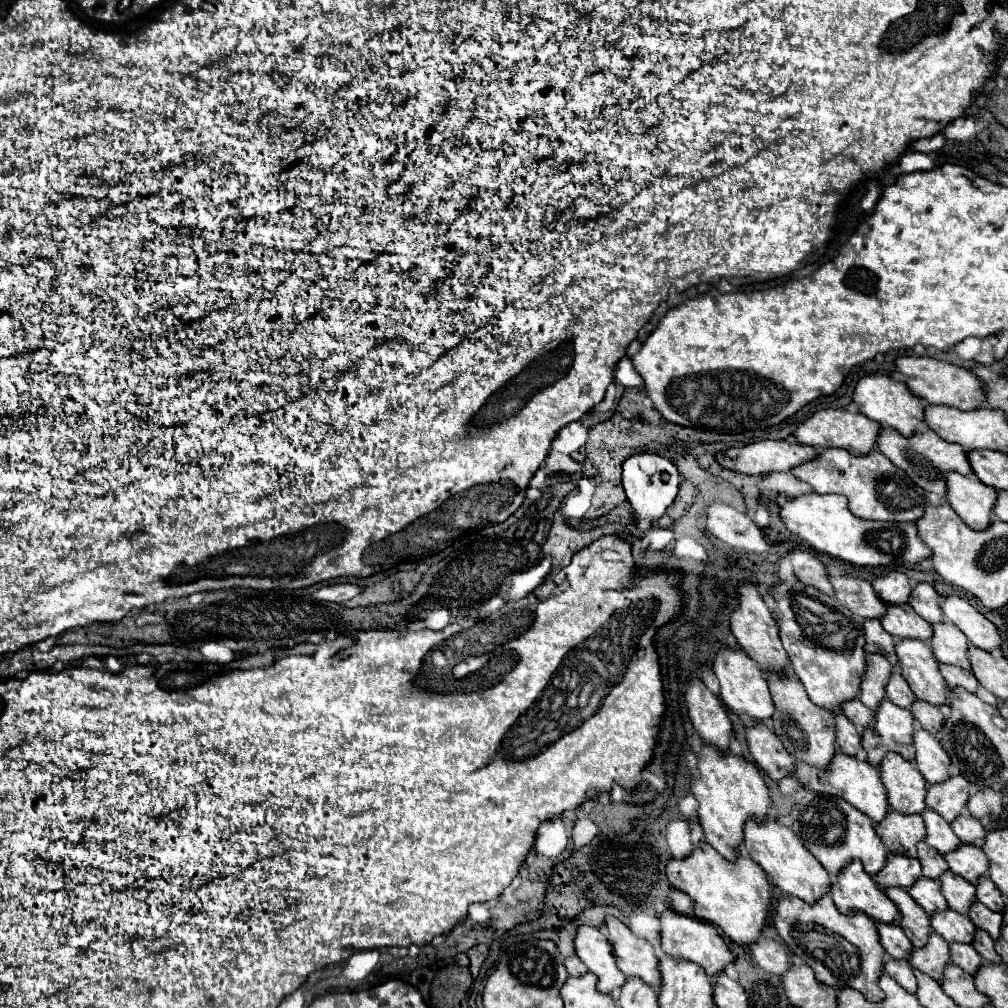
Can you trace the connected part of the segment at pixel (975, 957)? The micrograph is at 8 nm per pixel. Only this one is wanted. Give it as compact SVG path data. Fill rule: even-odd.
M951 944L951 960L953 964L957 964L959 968L963 968L963 972L967 974L975 974L981 966L983 966L983 958L975 952L975 948L969 944Z

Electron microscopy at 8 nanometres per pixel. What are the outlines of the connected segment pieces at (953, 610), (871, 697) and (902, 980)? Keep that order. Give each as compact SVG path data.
M947 596L941 604L941 610L949 622L959 626L967 634L967 638L971 640L971 644L975 648L981 648L987 652L1001 648L1001 636L999 636L995 624L991 620L987 620L967 600L963 600L959 596Z
M867 654L867 672L863 676L859 700L873 712L877 712L881 700L885 698L885 686L891 676L891 670L893 670L893 666L889 664L889 660L885 656Z
M889 960L885 964L885 974L889 974L893 980L897 980L907 992L917 992L917 980L913 976L913 968L905 960Z

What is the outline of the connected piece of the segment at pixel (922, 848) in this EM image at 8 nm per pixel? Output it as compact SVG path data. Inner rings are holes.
M919 842L919 844L917 844L917 850L919 850L919 856L917 856L917 858L919 858L921 866L923 866L923 876L925 876L925 878L937 880L943 872L949 870L945 858L943 858L939 852L935 852L935 848L927 846L925 842Z

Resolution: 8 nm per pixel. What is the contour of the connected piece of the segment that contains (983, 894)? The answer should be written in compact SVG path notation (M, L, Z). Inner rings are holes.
M981 876L979 878L979 884L977 884L977 900L981 904L985 904L989 910L995 910L995 912L1001 912L1005 908L1005 898L995 888L995 884L991 884L991 880L987 880L987 876Z

